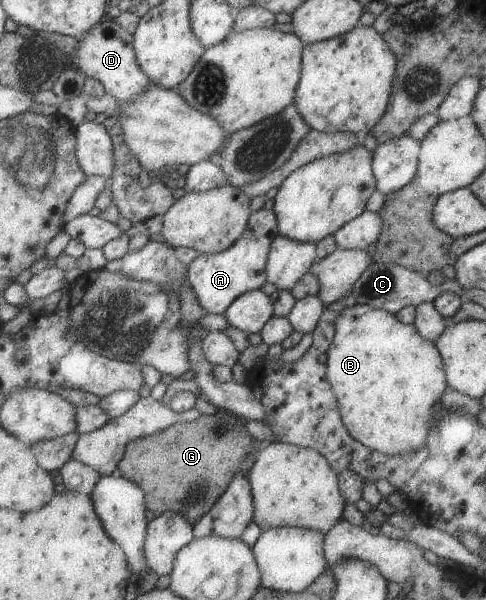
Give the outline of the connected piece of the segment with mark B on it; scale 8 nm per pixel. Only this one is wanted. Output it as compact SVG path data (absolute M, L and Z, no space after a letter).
M349 303L337 313L334 336L326 351L326 378L345 429L365 447L388 456L420 450L431 429L431 405L448 388L442 359L434 343L422 338L413 324L402 324L394 314L365 304Z

